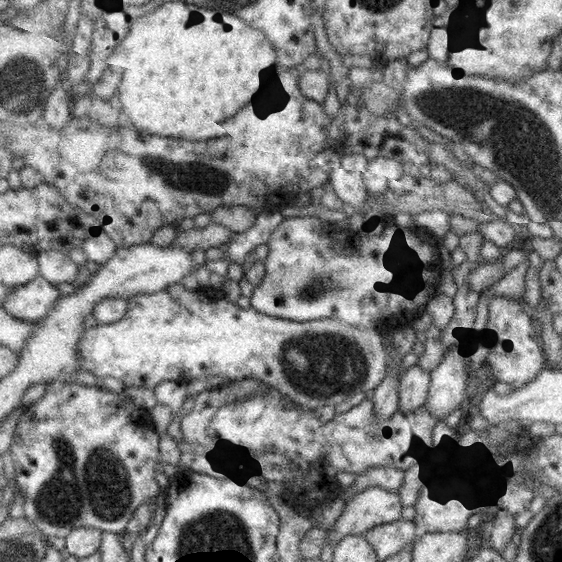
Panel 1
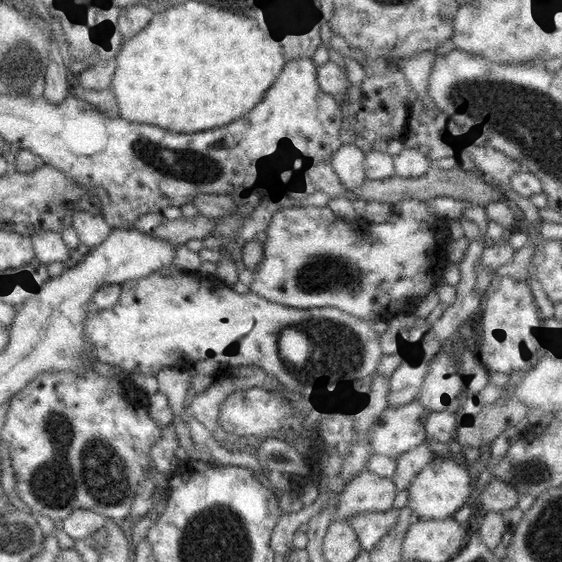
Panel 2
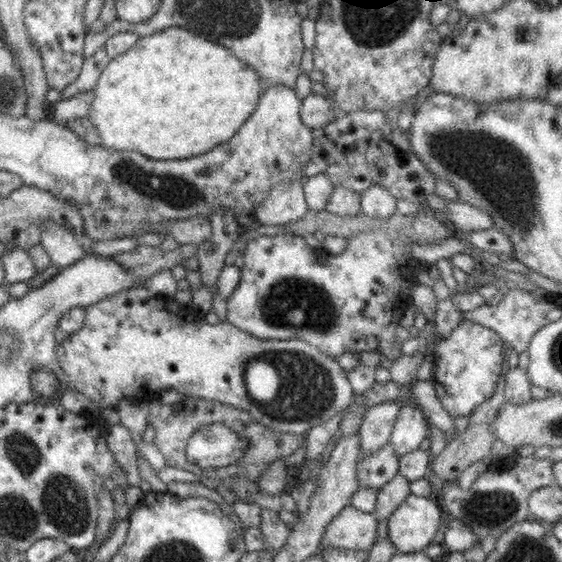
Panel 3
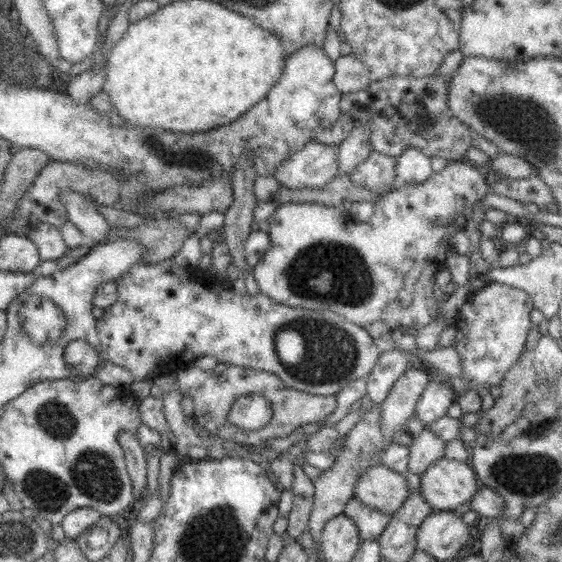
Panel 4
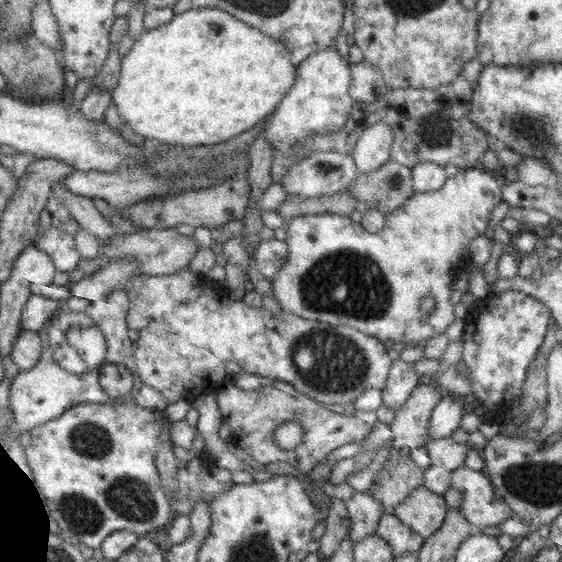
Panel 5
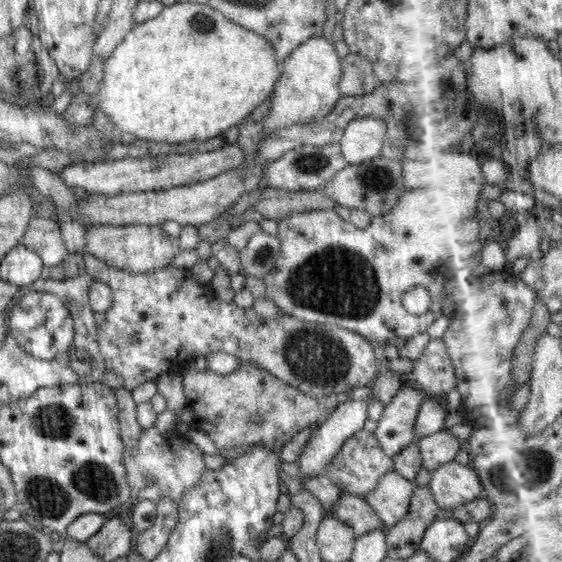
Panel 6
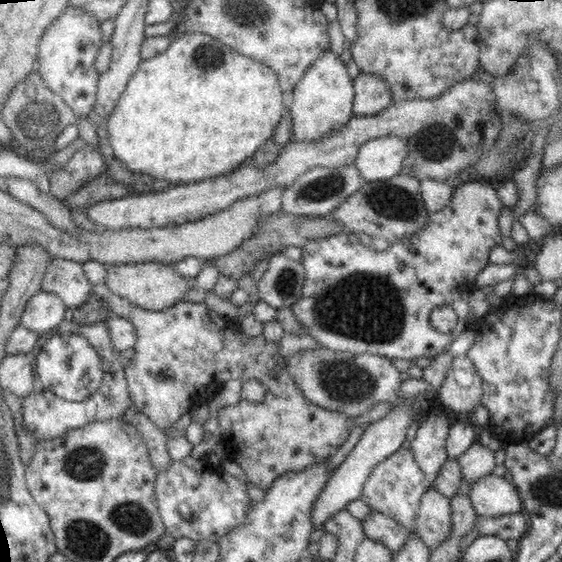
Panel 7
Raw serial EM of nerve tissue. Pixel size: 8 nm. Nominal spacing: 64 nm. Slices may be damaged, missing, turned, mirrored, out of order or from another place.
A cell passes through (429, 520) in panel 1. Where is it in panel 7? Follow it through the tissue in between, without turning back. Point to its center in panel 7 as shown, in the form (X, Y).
(494, 496)

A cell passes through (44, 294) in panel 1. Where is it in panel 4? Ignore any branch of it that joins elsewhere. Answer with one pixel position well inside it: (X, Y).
(5, 286)

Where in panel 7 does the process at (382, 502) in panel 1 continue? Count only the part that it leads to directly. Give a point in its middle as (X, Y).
(435, 523)

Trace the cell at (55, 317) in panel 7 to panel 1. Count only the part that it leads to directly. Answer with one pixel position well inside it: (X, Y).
(12, 266)

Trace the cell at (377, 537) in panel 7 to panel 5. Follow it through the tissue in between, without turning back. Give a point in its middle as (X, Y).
(402, 540)

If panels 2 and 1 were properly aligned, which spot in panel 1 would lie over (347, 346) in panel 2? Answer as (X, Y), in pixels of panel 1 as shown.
(350, 358)

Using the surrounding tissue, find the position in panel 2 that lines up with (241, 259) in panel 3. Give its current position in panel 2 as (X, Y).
(264, 230)

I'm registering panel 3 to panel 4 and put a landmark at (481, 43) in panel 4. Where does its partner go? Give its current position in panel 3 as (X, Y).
(458, 78)

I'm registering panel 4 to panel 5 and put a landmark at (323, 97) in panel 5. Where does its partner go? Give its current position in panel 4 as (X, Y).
(310, 87)

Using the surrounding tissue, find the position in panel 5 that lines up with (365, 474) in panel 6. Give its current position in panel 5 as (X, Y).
(400, 490)

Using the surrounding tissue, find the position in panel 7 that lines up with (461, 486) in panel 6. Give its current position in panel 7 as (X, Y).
(498, 501)

